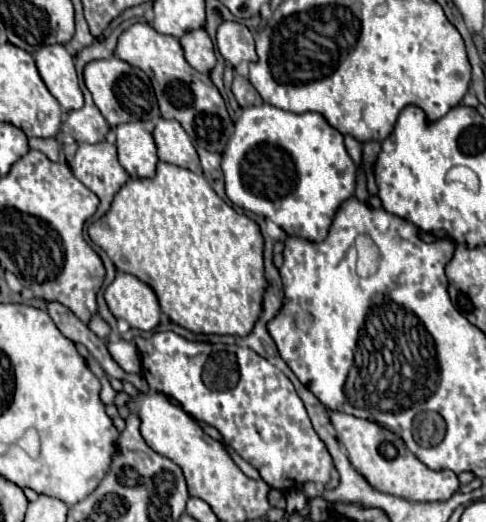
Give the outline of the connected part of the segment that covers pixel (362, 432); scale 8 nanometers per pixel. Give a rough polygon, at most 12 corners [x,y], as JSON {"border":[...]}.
{"border":[[335,411],[351,465],[373,489],[447,501],[455,473],[435,473],[399,435]]}

